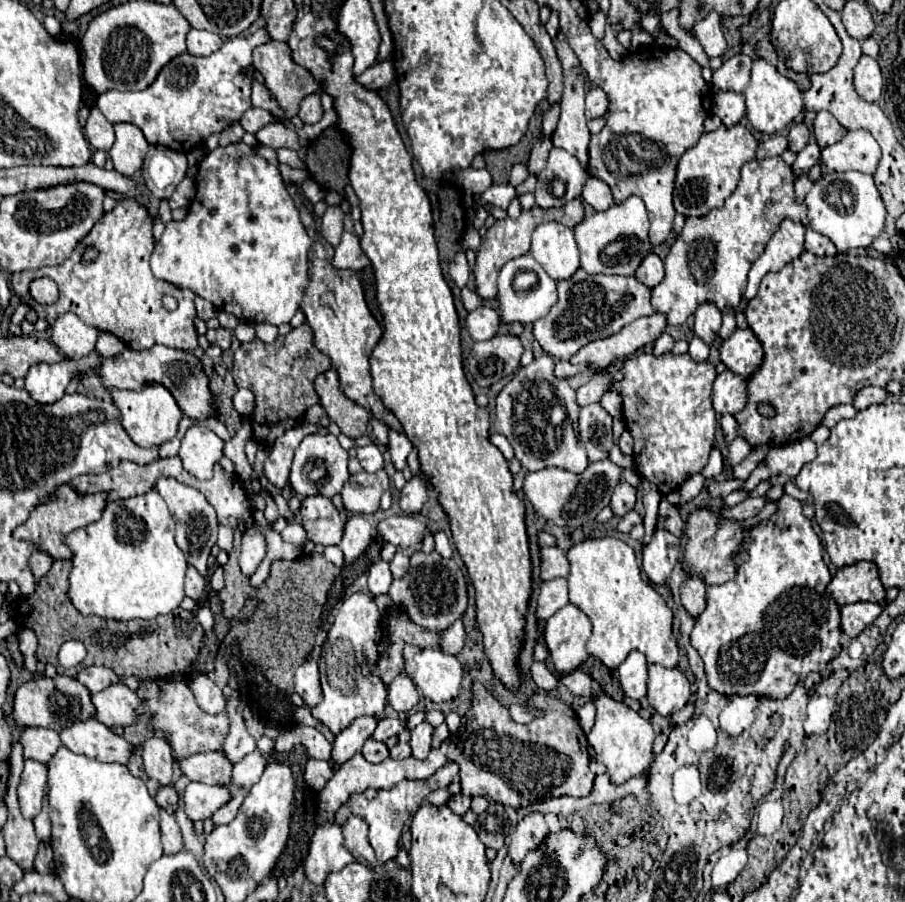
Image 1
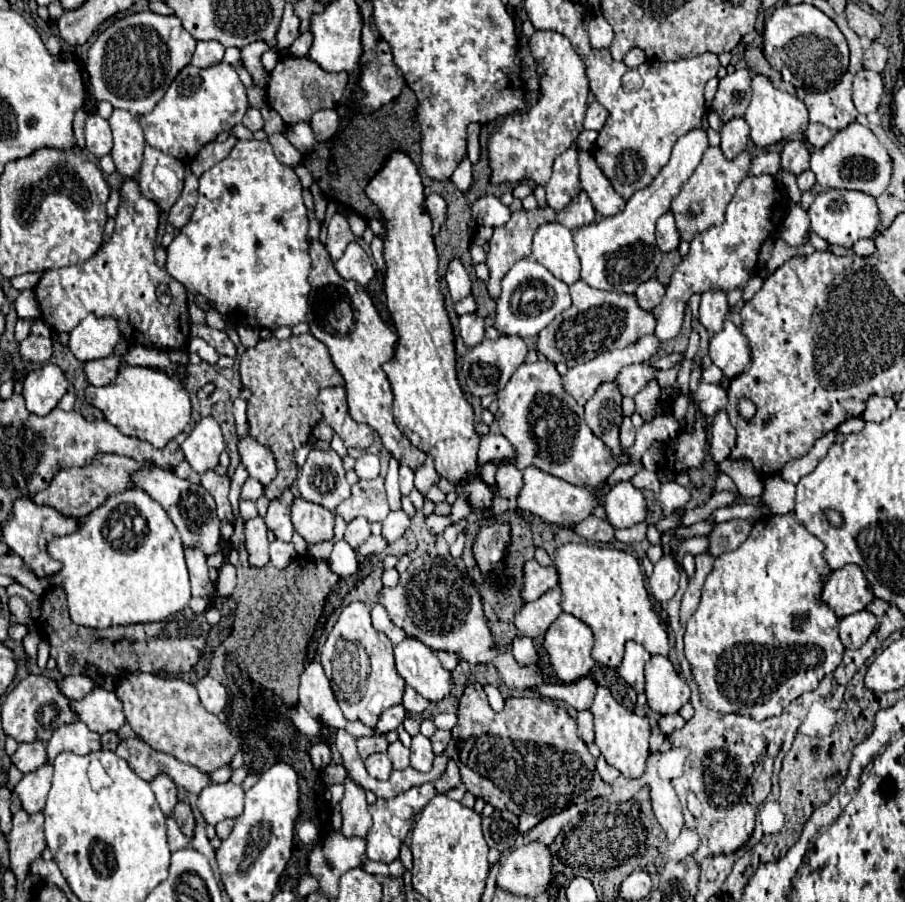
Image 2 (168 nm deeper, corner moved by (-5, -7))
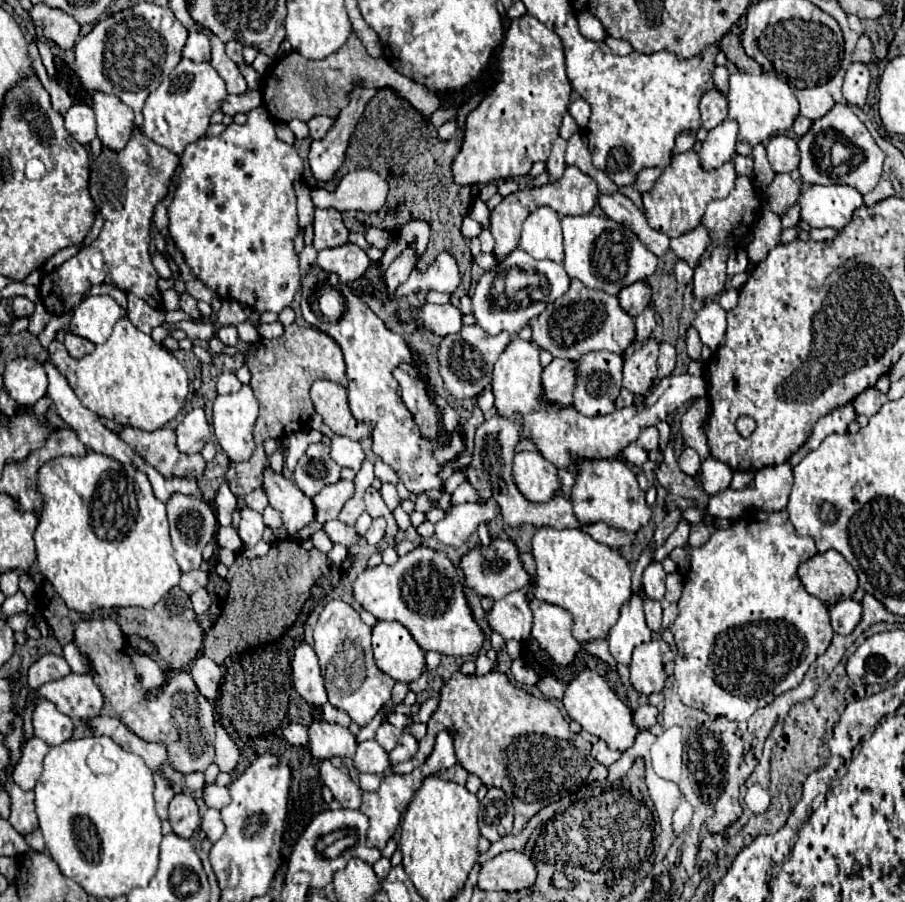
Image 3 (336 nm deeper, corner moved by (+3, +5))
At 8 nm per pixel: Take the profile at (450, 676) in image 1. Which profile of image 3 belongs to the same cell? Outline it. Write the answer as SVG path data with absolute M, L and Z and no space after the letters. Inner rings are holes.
M378 622L372 628L372 648L378 668L394 680L408 684L426 670L424 650L400 622Z

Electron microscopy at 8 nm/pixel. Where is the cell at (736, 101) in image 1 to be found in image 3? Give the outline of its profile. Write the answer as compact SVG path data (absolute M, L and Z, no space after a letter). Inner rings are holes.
M732 120L720 122L716 128L712 128L702 142L700 148L700 164L706 170L718 168L724 162L730 162L736 154L734 146L738 140L738 126Z

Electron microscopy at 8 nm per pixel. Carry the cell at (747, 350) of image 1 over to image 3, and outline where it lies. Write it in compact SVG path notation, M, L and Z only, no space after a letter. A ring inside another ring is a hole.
M708 300L698 310L694 328L698 330L704 346L708 346L710 350L718 350L720 346L724 346L726 338L726 310L718 302Z

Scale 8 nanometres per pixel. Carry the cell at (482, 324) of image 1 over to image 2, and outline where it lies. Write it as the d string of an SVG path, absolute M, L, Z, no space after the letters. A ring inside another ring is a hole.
M464 314L458 318L458 332L468 348L476 346L484 338L484 320L476 314Z

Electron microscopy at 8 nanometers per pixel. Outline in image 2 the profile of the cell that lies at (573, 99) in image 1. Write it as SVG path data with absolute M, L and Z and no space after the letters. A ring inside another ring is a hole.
M580 152L578 154L578 162L580 162L582 188L590 196L594 210L600 216L614 216L614 214L622 212L624 206L626 206L624 198L620 198L614 192L614 188L608 182L608 178L596 166L596 160L592 158L592 154L590 152Z

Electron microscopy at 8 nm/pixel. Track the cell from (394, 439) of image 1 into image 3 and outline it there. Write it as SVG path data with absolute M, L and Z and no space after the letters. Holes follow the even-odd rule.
M382 484L382 498L386 502L386 506L390 508L390 512L394 512L394 508L398 506L400 498L398 498L398 492L396 492L396 486L394 484Z

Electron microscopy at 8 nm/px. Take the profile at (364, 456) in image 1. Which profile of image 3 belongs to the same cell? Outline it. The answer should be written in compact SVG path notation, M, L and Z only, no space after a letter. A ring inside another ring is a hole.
M336 436L330 444L330 456L332 460L336 460L340 466L346 466L346 468L352 468L354 472L360 470L360 466L364 464L366 460L366 454L360 446L360 442L354 442L346 436Z

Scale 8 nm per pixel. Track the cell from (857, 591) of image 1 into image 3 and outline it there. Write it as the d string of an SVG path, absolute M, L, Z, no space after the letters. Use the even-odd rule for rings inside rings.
M836 550L816 554L814 558L800 564L798 576L804 588L826 604L852 598L858 588L858 576L854 568Z

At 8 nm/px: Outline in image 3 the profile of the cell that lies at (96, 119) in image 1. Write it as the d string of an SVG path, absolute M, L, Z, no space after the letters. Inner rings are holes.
M74 104L64 114L64 124L80 144L90 144L96 138L96 116L88 104Z

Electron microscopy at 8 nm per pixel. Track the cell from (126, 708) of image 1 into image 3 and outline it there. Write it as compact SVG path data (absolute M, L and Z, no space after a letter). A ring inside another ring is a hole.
M68 674L60 680L48 682L38 690L40 698L50 700L56 708L76 720L90 720L100 716L104 696L90 674Z

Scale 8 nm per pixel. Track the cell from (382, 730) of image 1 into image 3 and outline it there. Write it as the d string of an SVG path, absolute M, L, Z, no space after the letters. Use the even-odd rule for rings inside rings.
M314 722L310 726L310 752L316 758L352 758L356 752L356 736L342 726L328 724L328 722Z

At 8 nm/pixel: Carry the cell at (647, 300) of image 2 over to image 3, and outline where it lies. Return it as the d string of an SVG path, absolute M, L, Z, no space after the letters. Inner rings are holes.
M634 282L632 286L626 286L624 290L620 290L618 298L620 298L622 308L624 308L628 314L638 316L638 314L650 304L652 288L650 288L648 282Z

